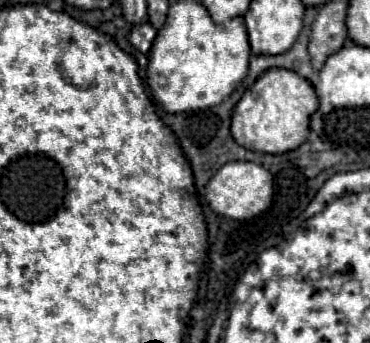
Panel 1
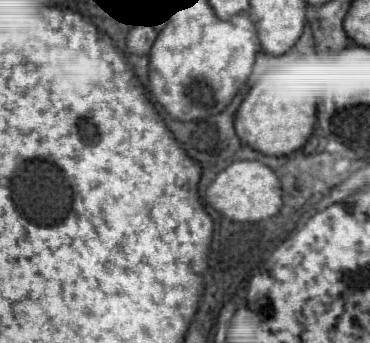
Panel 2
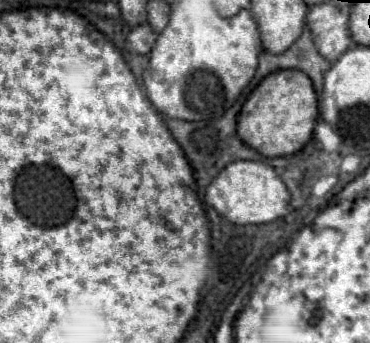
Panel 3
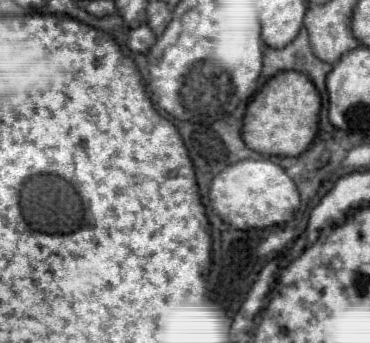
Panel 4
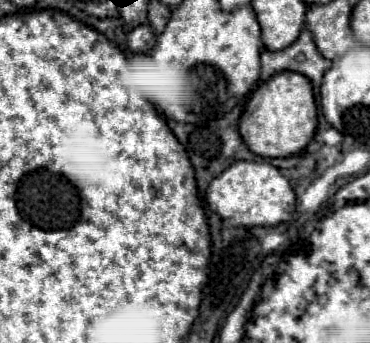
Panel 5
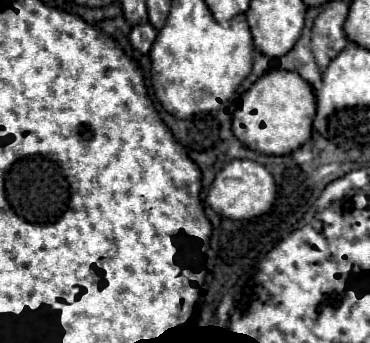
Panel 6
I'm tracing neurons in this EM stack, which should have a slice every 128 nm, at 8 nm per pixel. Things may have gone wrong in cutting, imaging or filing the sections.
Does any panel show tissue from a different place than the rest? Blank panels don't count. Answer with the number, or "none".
none

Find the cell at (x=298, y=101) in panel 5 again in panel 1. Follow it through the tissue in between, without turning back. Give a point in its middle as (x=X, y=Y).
(x=274, y=115)

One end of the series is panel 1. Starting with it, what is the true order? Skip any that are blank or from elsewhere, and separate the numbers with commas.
1, 6, 2, 3, 5, 4

